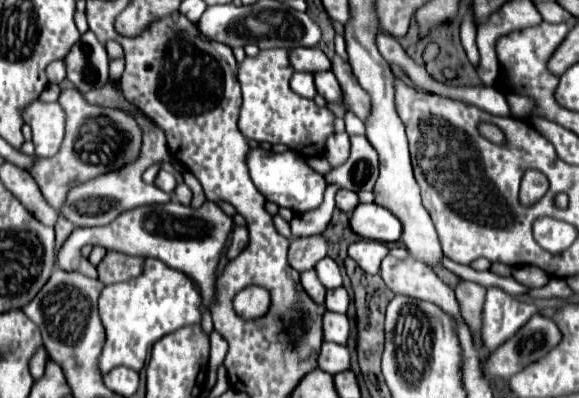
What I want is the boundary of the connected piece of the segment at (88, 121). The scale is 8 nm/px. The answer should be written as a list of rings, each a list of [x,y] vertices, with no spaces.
[[[73,86],[61,90],[59,104],[67,112],[67,132],[65,132],[61,150],[53,158],[37,158],[37,164],[31,170],[33,178],[37,180],[41,188],[41,194],[59,214],[57,224],[55,224],[55,248],[57,250],[75,230],[75,226],[69,220],[65,220],[65,216],[61,216],[61,208],[65,206],[67,192],[71,192],[71,188],[75,188],[77,184],[83,184],[85,180],[93,180],[93,176],[101,176],[109,170],[117,170],[127,164],[133,164],[133,160],[137,160],[137,156],[141,154],[141,140],[143,140],[143,130],[133,118],[133,114],[121,108],[91,104]]]

